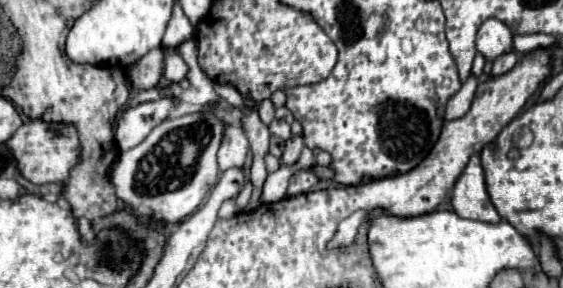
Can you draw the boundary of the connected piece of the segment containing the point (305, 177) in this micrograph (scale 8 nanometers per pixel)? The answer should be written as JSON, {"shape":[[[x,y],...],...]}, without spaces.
{"shape":[[[300,171],[298,175],[292,177],[292,187],[288,187],[288,195],[306,193],[316,185],[318,185],[318,177],[312,171]]]}

